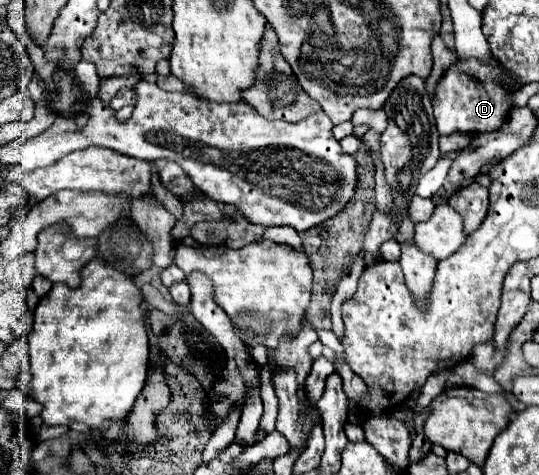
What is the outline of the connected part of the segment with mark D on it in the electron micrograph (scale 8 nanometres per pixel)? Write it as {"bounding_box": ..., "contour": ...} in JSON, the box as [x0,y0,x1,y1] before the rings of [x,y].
{"bounding_box":[434,61,510,135],"contour":[[[456,61],[438,81],[434,95],[434,117],[440,135],[496,131],[510,111],[510,89],[490,77],[490,69],[480,61]]]}

